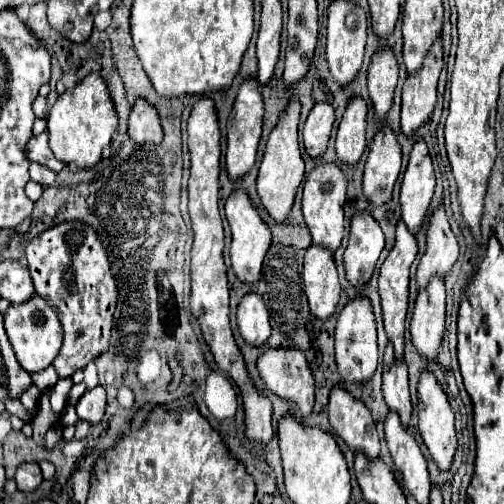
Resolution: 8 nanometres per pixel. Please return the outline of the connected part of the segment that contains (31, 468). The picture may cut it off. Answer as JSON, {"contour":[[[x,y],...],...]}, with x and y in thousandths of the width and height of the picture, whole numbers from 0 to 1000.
{"contour":[[[48,917],[48,921],[40,921],[36,933],[32,933],[28,952],[32,952],[40,976],[71,972],[79,964],[79,956],[83,956],[83,937],[79,937],[75,917]]]}

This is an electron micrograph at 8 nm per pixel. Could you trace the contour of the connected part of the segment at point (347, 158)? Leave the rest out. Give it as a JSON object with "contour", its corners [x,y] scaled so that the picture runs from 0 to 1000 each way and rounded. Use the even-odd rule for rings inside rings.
{"contour":[[[698,194],[671,250],[667,306],[671,306],[671,317],[679,317],[687,329],[710,325],[710,317],[726,298],[726,282],[722,282],[726,222],[730,222],[726,202],[718,194]]]}

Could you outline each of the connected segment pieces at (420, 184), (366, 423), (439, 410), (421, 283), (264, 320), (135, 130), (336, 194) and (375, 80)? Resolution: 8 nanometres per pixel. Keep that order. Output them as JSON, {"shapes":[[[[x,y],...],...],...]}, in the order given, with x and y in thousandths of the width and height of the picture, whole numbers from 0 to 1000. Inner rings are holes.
{"shapes":[[[[829,278],[817,294],[810,333],[798,357],[794,405],[798,405],[798,440],[817,456],[817,468],[829,468],[829,456],[849,425],[861,385],[861,337],[849,310],[849,294]]],[[[659,770],[651,829],[663,861],[671,861],[702,901],[718,897],[730,913],[750,909],[754,877],[746,845],[718,798],[702,794],[698,782],[679,770]]],[[[837,738],[833,742],[833,758],[829,758],[829,849],[833,861],[841,869],[841,881],[853,893],[853,905],[861,913],[861,921],[873,929],[873,937],[889,937],[893,921],[901,913],[905,889],[909,889],[909,873],[905,873],[905,849],[901,849],[901,817],[889,802],[889,790],[877,774],[877,766],[869,762],[869,754],[861,750],[857,738]]],[[[873,409],[861,421],[849,448],[849,492],[833,516],[829,544],[825,544],[829,575],[841,575],[841,567],[849,567],[849,560],[861,548],[873,548],[877,556],[885,556],[905,512],[909,512],[909,480],[889,448],[881,413]]],[[[488,583],[468,619],[468,643],[476,667],[492,687],[516,690],[536,671],[532,615],[512,583]]],[[[290,198],[266,202],[254,242],[254,266],[258,278],[274,290],[313,290],[321,282],[321,250],[313,242],[313,222]]],[[[635,325],[627,329],[603,361],[599,385],[599,421],[607,448],[619,464],[619,484],[639,488],[655,500],[675,492],[683,468],[683,397],[687,397],[687,349],[667,325]]],[[[774,99],[742,107],[730,135],[730,187],[742,210],[742,234],[766,234],[778,214],[782,179],[790,163],[790,127]]]]}

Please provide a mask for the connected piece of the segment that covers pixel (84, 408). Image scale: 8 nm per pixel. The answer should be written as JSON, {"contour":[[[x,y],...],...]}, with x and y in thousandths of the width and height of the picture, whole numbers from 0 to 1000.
{"contour":[[[202,766],[179,770],[167,778],[167,786],[151,802],[151,821],[159,833],[171,833],[179,841],[190,841],[202,833],[210,810],[210,778]]]}

